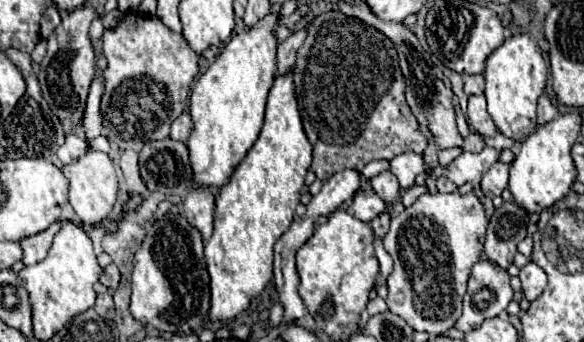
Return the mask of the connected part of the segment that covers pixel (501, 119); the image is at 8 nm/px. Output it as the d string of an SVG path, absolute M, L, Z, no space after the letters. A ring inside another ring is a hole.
M527 34L507 38L499 48L495 48L489 54L485 70L483 70L485 98L487 98L487 112L493 118L499 132L503 132L505 136L515 138L515 140L521 140L521 136L533 132L535 129L533 122L537 118L537 114L535 114L537 98L545 90L547 74L549 72L547 72L547 64L543 60L543 56L541 56L541 50ZM517 118L521 118L519 119L521 123L518 125Z

